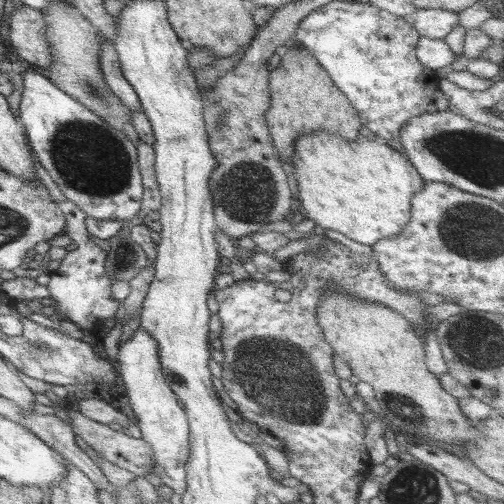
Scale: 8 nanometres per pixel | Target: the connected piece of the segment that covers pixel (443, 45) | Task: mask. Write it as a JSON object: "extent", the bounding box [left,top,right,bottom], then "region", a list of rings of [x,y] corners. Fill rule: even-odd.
{"extent":[415,37,456,71],"region":[[[421,37],[418,41],[415,55],[426,68],[433,71],[440,70],[440,68],[450,70],[452,62],[456,59],[456,54],[444,39],[426,37]]]}

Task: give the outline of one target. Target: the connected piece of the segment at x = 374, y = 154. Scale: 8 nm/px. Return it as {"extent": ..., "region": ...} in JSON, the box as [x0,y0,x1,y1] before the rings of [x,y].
{"extent":[292,132,424,247],"region":[[[326,132],[310,133],[294,141],[292,184],[295,201],[300,204],[305,215],[326,230],[344,234],[346,238],[372,247],[383,238],[401,234],[411,219],[411,200],[424,189],[424,180],[414,165],[396,146],[382,143],[378,139],[369,140],[358,136],[356,141],[346,141]]]}

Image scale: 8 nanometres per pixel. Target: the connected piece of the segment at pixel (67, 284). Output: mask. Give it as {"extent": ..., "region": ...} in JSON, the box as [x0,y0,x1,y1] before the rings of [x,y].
{"extent":[32,153,120,331],"region":[[[32,153],[32,162],[34,162],[34,169],[36,170],[37,177],[41,181],[40,183],[44,187],[47,188],[47,190],[48,190],[51,198],[53,199],[54,203],[56,203],[56,205],[58,206],[60,211],[62,211],[63,215],[64,215],[64,218],[65,218],[64,233],[66,234],[66,236],[68,236],[68,238],[70,238],[70,240],[72,241],[72,244],[73,244],[73,250],[72,251],[70,250],[70,252],[68,252],[68,254],[66,254],[66,256],[64,256],[64,260],[62,260],[62,262],[60,262],[60,266],[58,266],[58,269],[53,270],[50,273],[50,281],[48,282],[46,288],[49,290],[49,296],[52,297],[55,300],[56,310],[57,310],[57,313],[59,314],[60,317],[62,317],[62,316],[66,317],[68,321],[74,322],[74,324],[76,324],[80,329],[85,330],[85,331],[93,330],[92,327],[94,326],[94,331],[95,331],[96,323],[102,322],[102,320],[108,320],[108,318],[115,318],[116,312],[117,312],[118,308],[120,307],[119,302],[116,299],[114,299],[114,297],[112,297],[112,293],[110,291],[110,287],[112,285],[112,280],[106,274],[106,269],[105,269],[105,265],[104,265],[104,261],[106,261],[107,252],[104,252],[104,250],[101,250],[96,245],[96,242],[92,241],[93,236],[88,233],[88,230],[86,229],[86,224],[84,223],[84,220],[86,220],[86,218],[88,218],[88,215],[86,213],[82,212],[78,208],[78,206],[76,206],[76,204],[74,204],[74,202],[72,202],[71,200],[68,200],[66,197],[64,197],[64,194],[58,188],[58,185],[52,180],[52,178],[50,178],[50,175],[48,174],[48,172],[46,172],[46,169],[44,169],[44,167],[42,167],[42,164],[40,164],[40,162],[38,162],[38,158],[34,157],[33,153]]]}

